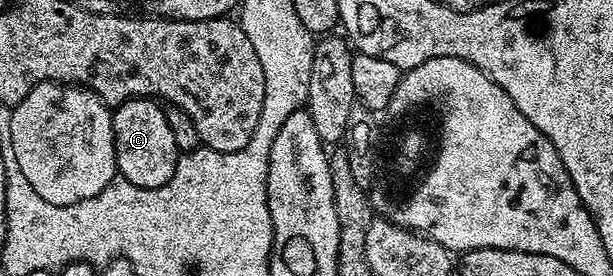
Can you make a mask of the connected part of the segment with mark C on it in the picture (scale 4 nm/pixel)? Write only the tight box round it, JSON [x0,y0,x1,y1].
[112,98,179,188]

